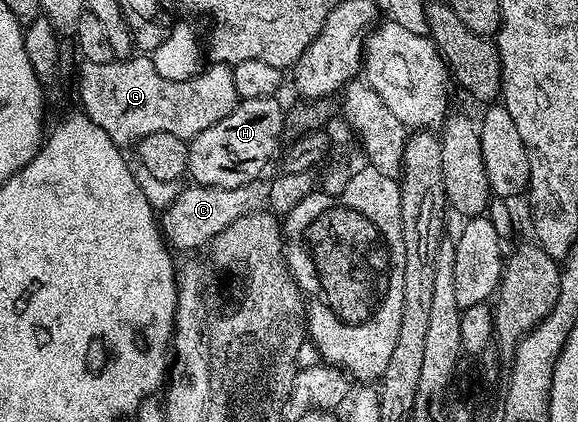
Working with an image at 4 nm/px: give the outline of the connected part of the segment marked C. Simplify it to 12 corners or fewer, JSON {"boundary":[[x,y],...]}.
{"boundary":[[297,176],[182,187],[160,213],[174,250],[210,243],[241,216],[286,216]]}

